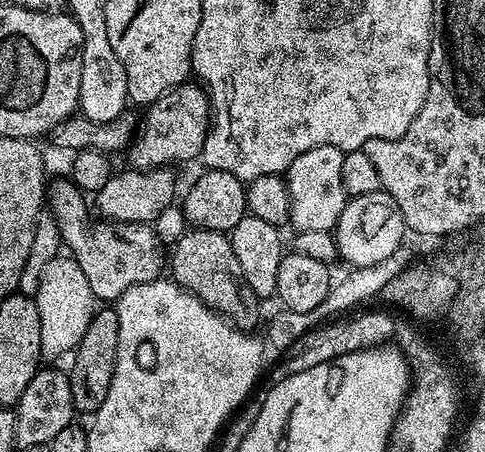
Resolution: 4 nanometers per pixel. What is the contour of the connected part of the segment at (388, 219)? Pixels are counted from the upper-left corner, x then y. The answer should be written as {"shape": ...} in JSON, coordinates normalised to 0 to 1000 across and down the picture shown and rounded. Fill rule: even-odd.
{"shape":[[[788,418],[736,438],[720,436],[689,511],[699,569],[711,571],[720,580],[715,586],[726,593],[769,588],[796,575],[796,566],[804,566],[804,558],[812,558],[812,549],[835,533],[833,518],[837,502],[829,469],[821,451],[812,451],[812,434]]]}

